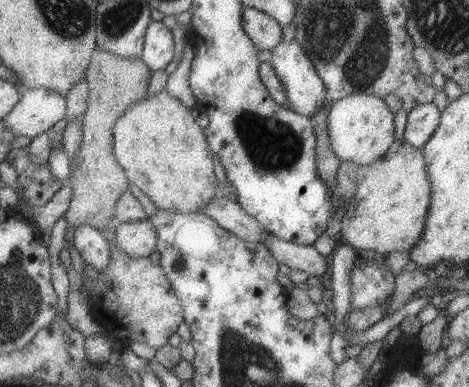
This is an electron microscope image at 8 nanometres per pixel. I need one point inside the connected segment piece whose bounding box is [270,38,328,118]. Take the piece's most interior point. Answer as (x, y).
(306, 93)

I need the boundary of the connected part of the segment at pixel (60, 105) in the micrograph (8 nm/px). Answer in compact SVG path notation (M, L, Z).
M38 87L22 90L21 93L20 102L2 120L16 136L28 136L33 139L39 134L52 132L54 124L67 115L67 98L58 91Z

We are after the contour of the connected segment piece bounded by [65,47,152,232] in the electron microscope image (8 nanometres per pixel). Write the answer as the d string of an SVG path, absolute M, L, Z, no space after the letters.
M96 47L85 74L89 82L89 101L83 116L83 141L67 181L73 190L68 212L65 212L70 232L82 225L90 225L99 231L117 226L115 208L131 182L114 154L113 126L130 105L141 103L148 96L152 72L142 58L123 59Z

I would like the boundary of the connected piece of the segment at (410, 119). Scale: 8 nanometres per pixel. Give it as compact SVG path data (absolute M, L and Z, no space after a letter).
M424 103L413 108L407 114L407 123L404 128L406 142L422 149L438 128L440 117L441 112L434 103Z

